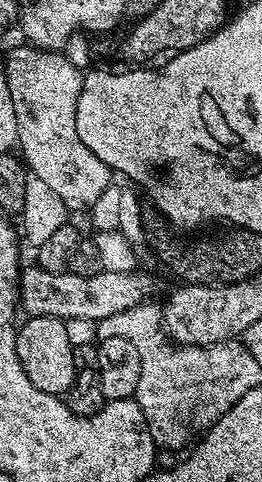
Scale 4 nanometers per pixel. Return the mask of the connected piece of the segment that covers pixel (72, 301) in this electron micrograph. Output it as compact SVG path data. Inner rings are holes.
M35 264L25 265L20 271L18 306L28 318L76 318L98 323L104 317L149 301L156 290L156 282L143 268L130 272L99 270L94 276L78 276L67 272L46 272Z

